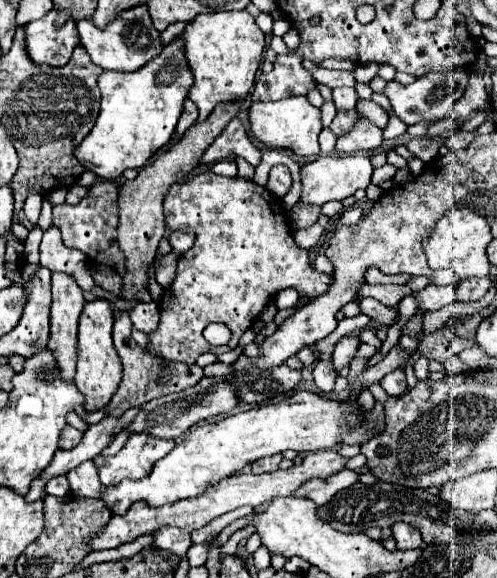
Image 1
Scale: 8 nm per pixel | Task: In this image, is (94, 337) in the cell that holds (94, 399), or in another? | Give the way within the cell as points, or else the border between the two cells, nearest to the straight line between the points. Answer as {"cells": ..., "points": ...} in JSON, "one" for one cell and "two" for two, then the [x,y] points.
{"cells":"one","points":[[90,393]]}

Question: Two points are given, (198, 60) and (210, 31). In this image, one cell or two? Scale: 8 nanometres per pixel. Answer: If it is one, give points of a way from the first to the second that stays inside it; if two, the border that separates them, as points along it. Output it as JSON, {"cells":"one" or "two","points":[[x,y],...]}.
{"cells":"one","points":[[196,43]]}

